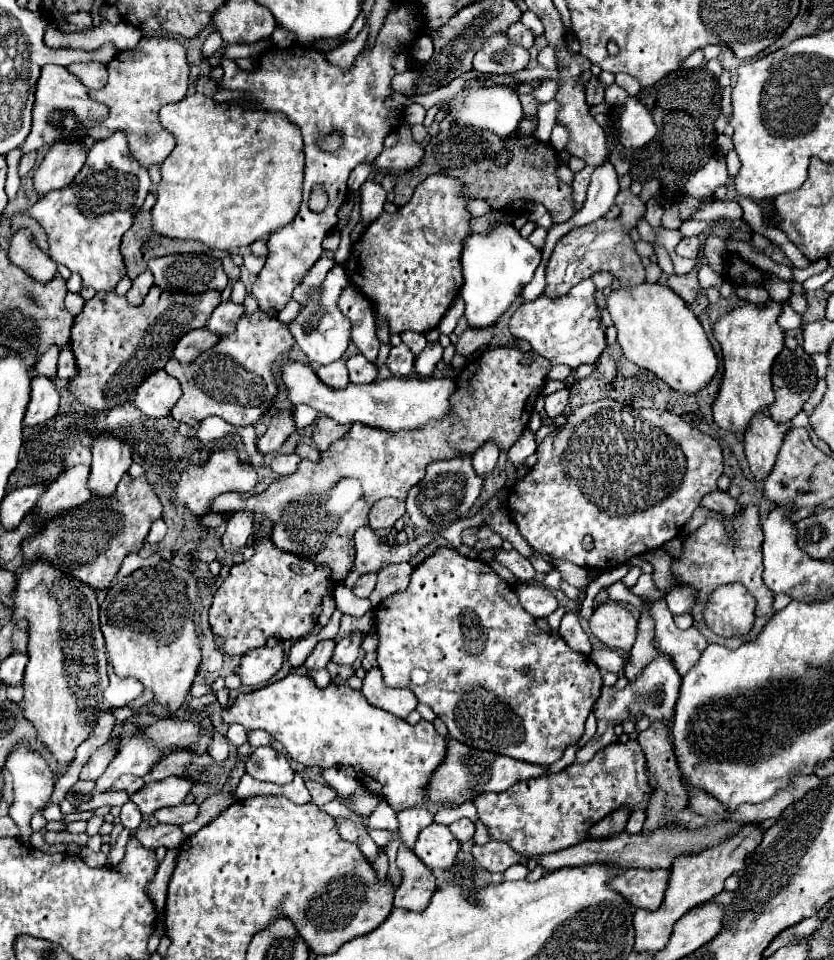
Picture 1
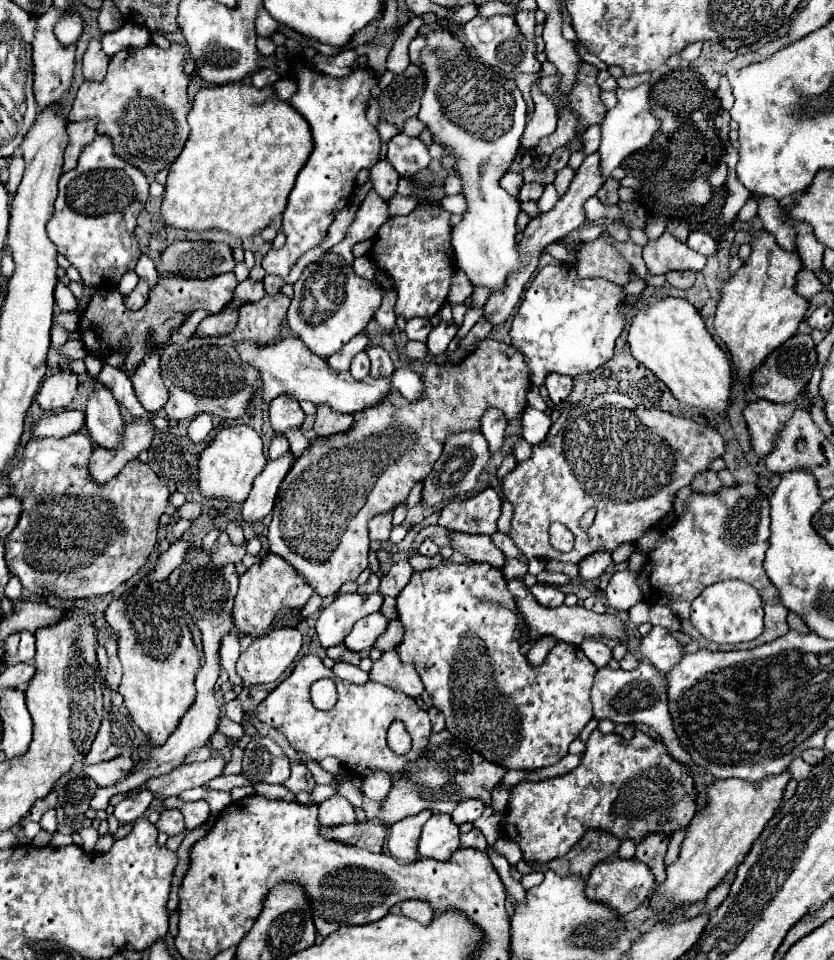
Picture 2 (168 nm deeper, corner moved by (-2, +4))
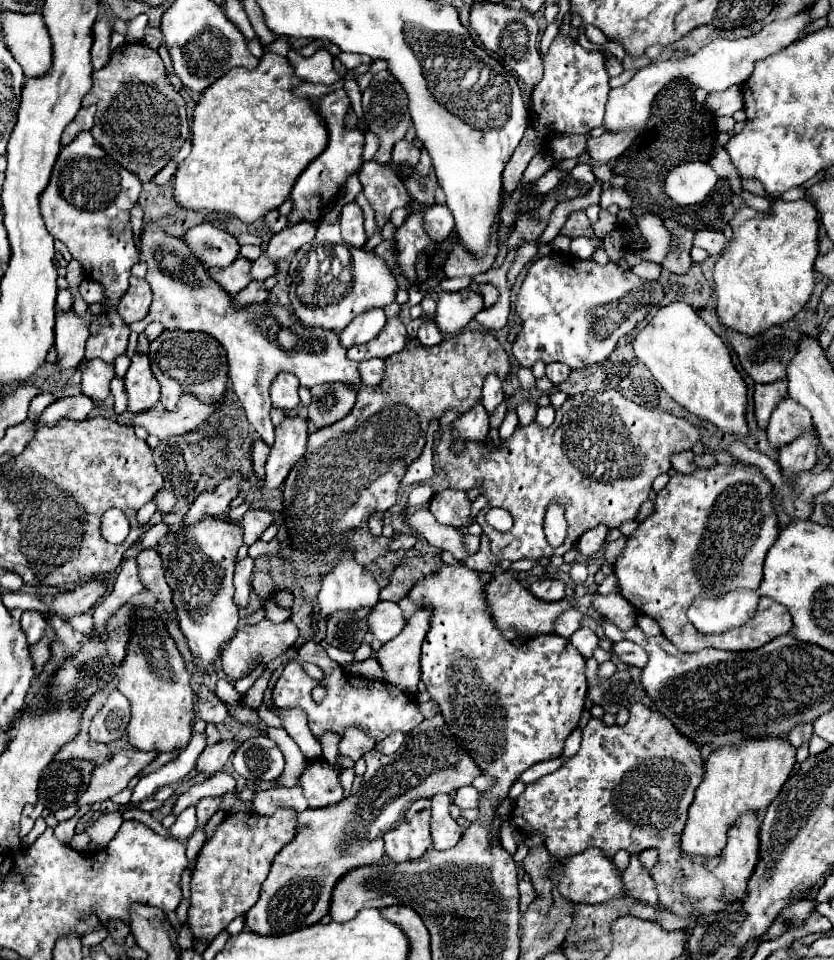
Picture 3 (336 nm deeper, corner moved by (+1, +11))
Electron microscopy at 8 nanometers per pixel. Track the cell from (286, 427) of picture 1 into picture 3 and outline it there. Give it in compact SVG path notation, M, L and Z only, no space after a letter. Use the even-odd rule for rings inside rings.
M282 373L272 381L270 385L270 397L272 397L272 407L292 411L300 405L298 397L298 381L290 373Z

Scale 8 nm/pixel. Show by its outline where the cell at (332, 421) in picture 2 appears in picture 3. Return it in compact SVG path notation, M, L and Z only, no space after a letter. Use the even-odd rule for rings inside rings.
M316 385L310 391L312 391L312 403L308 405L308 419L318 429L328 427L328 425L340 421L342 417L346 417L356 403L356 389L348 389L346 385Z

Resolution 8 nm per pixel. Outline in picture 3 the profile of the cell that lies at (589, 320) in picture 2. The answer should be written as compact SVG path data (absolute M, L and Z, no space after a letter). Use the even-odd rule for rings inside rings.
M550 253L532 263L520 293L516 297L516 315L520 319L520 331L512 343L512 353L520 367L532 367L542 361L566 363L572 369L588 367L610 357L616 341L630 333L638 321L648 315L650 307L656 307L664 297L662 287L656 281L642 281L632 271L626 273L614 263L598 265L592 259L578 259L564 253Z

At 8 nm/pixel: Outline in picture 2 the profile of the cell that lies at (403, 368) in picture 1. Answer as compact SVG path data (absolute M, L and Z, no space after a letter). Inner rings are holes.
M407 342L405 356L411 360L423 360L427 356L427 344L425 342Z

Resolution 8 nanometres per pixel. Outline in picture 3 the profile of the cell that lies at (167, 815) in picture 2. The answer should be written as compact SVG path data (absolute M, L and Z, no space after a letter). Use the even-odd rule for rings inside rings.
M216 773L212 777L208 777L206 781L190 787L186 793L182 793L176 801L174 801L174 807L172 807L172 813L174 815L180 815L184 809L196 805L196 801L200 801L202 797L220 797L228 791L234 789L234 779L228 775L228 773Z

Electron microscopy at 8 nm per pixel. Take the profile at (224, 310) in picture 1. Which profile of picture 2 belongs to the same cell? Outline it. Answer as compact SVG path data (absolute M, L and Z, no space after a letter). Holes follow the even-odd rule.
M247 278L247 280L243 280L243 282L237 286L237 290L235 290L235 298L233 298L233 302L229 304L229 308L239 308L237 300L251 300L251 302L259 302L263 296L265 296L263 280Z

